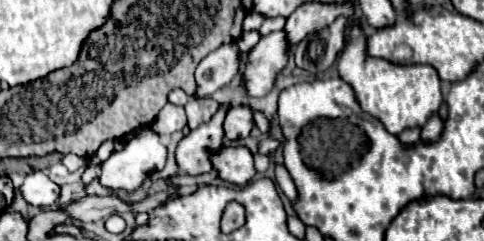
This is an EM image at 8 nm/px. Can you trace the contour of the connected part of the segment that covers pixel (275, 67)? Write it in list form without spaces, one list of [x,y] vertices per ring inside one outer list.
[[[284,31],[262,37],[250,51],[242,71],[242,85],[248,97],[264,97],[272,91],[276,77],[288,61],[288,45]]]

